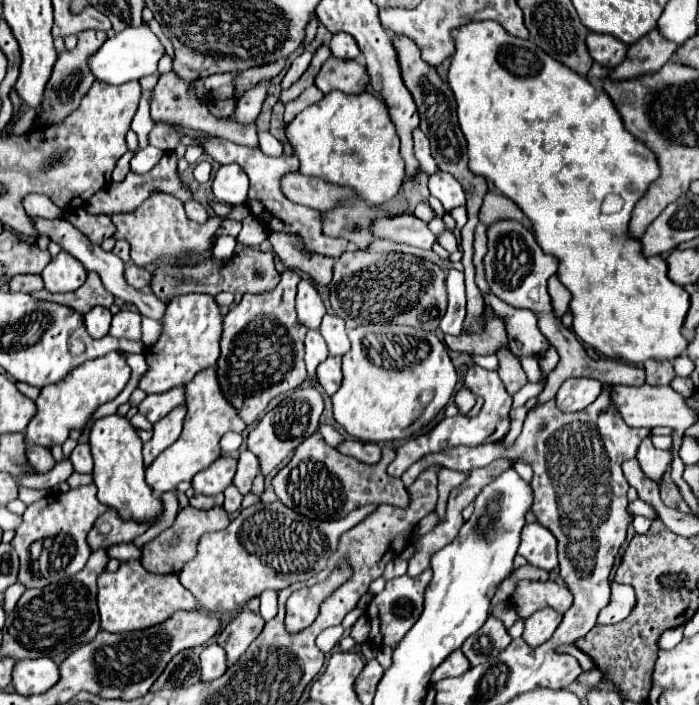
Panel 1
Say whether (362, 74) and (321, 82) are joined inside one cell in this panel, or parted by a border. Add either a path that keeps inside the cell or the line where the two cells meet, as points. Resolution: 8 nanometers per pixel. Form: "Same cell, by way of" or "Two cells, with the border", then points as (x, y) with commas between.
Same cell, by way of (339, 74)

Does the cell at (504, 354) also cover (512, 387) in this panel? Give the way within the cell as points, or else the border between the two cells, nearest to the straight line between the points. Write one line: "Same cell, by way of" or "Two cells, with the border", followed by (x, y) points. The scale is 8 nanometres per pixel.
Same cell, by way of (513, 371)

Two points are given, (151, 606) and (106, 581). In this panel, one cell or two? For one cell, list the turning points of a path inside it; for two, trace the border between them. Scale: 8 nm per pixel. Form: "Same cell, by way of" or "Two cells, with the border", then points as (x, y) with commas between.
Same cell, by way of (120, 606), (112, 586)

